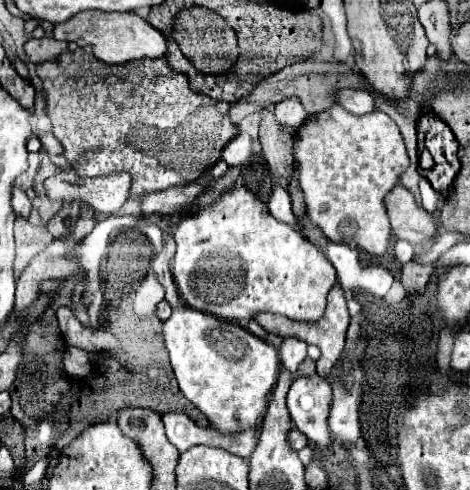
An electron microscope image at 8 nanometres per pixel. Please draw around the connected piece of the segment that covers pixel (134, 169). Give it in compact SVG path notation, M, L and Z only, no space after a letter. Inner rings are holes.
M89 46L63 52L55 64L43 62L37 66L37 74L47 94L47 116L51 118L53 134L61 140L65 156L79 176L107 176L127 170L133 178L130 198L139 201L145 192L199 180L221 158L225 144L237 136L237 126L229 120L231 104L191 90L187 76L167 66L169 64L163 62L163 58L143 58L127 64L103 64L93 56L93 48ZM53 66L61 72L53 72ZM151 66L161 68L151 72Z

